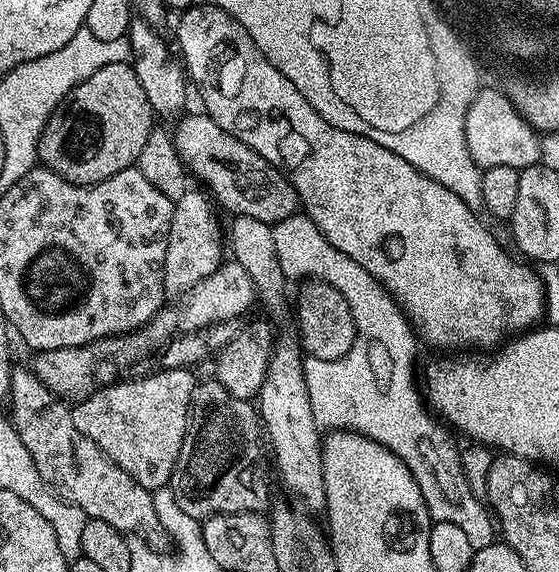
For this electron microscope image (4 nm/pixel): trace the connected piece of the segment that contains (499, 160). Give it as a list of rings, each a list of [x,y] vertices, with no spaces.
[[[498,88],[479,89],[470,99],[470,107],[462,119],[462,137],[470,161],[479,168],[503,166],[523,170],[539,165],[542,144],[539,131],[535,130],[518,114],[508,97]]]

